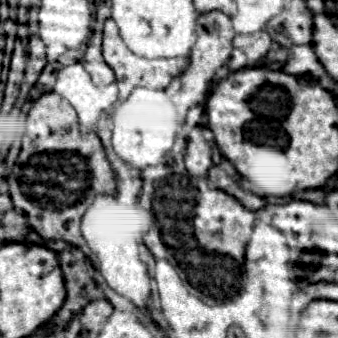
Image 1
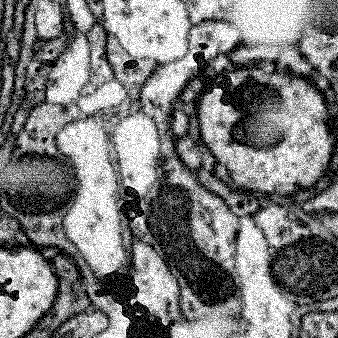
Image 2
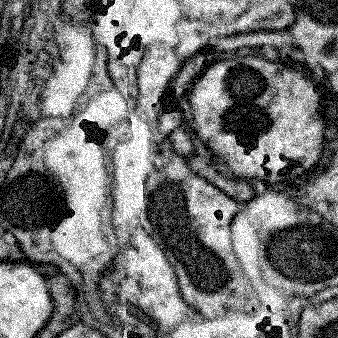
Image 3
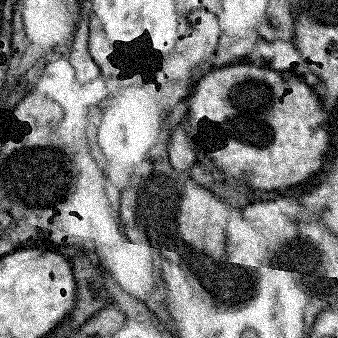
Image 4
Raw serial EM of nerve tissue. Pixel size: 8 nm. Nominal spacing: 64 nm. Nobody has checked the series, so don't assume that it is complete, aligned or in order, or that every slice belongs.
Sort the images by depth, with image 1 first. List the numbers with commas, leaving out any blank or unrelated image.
1, 4, 2, 3

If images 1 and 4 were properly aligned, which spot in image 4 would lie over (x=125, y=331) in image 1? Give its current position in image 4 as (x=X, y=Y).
(x=139, y=335)

